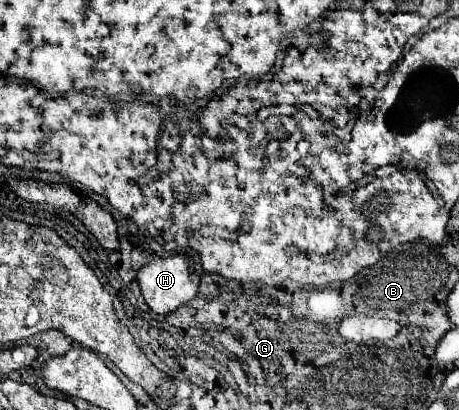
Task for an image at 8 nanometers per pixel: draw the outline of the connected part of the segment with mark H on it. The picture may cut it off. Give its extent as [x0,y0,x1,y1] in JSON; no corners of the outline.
[137,254,199,314]

